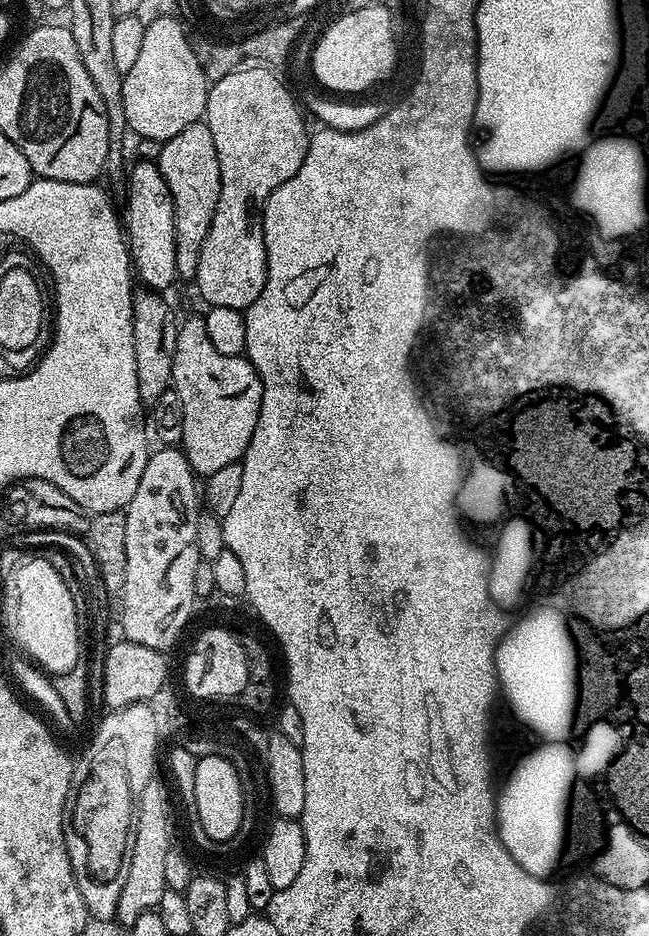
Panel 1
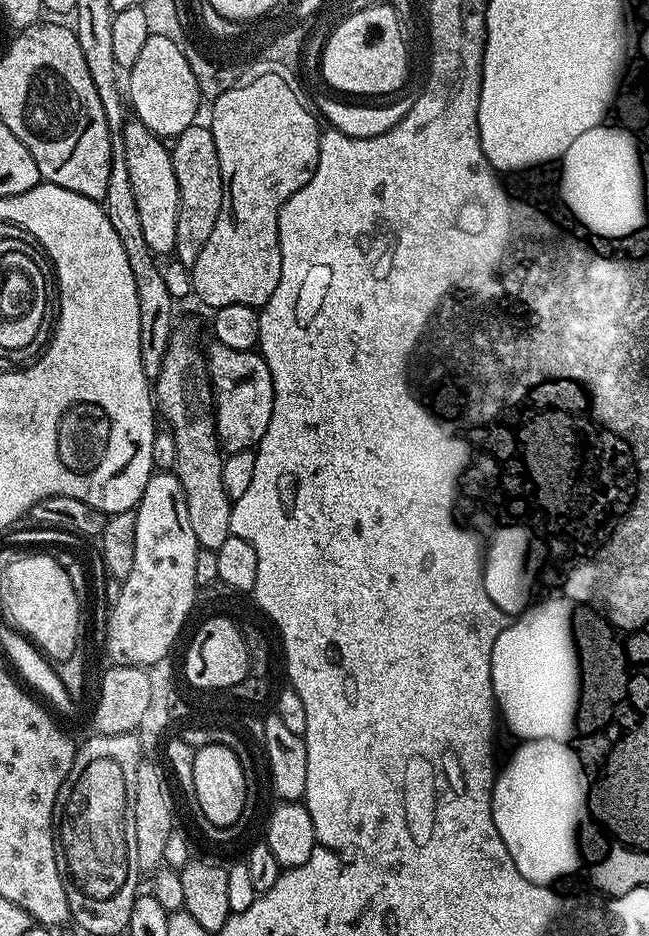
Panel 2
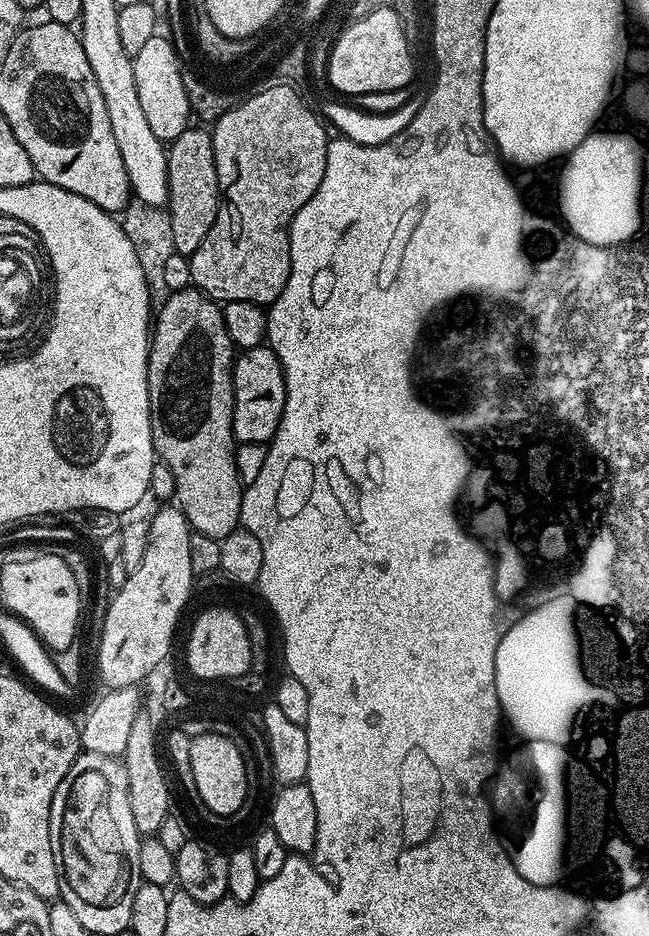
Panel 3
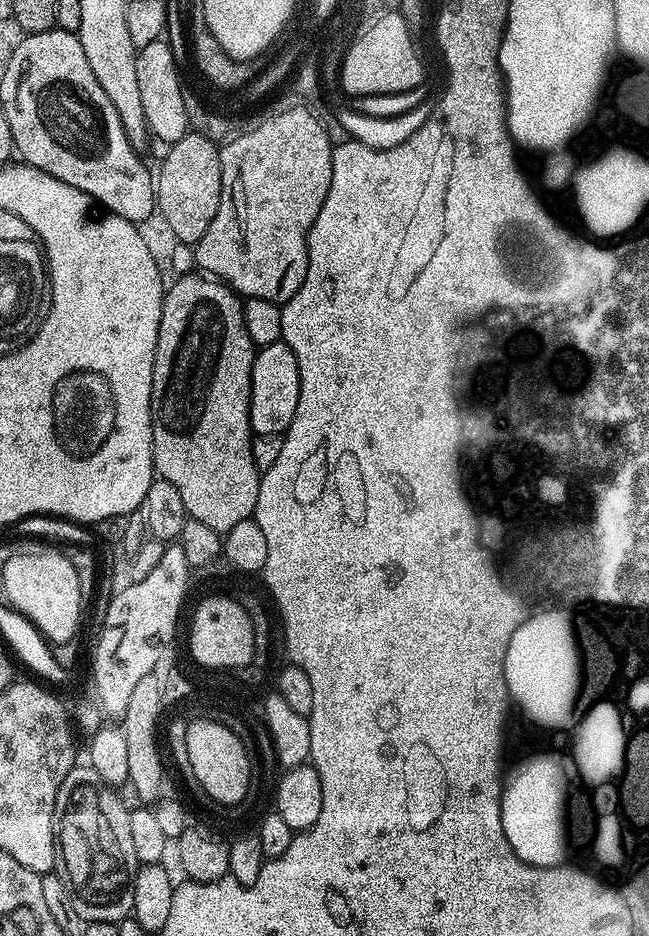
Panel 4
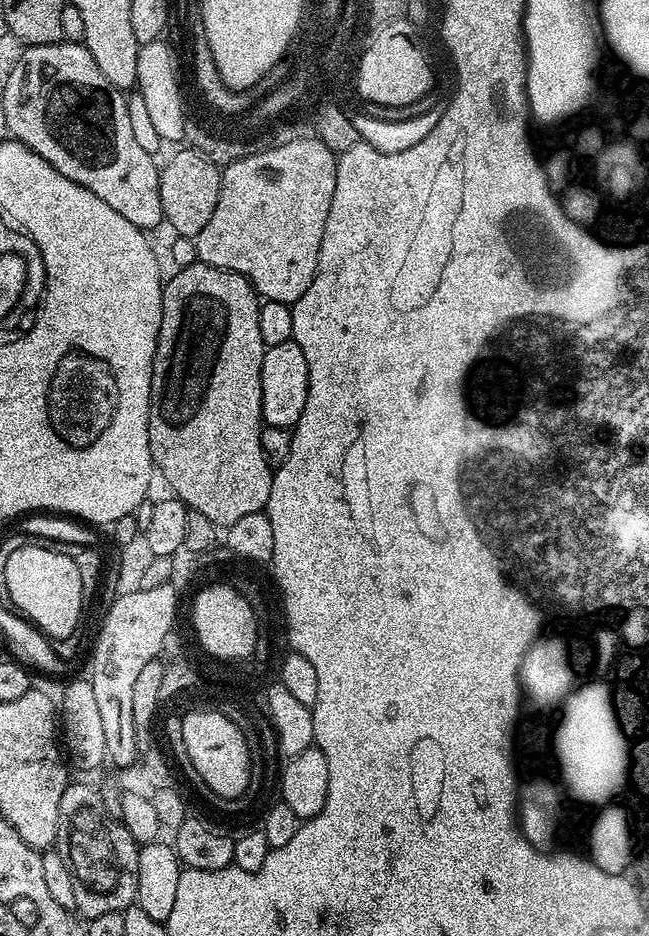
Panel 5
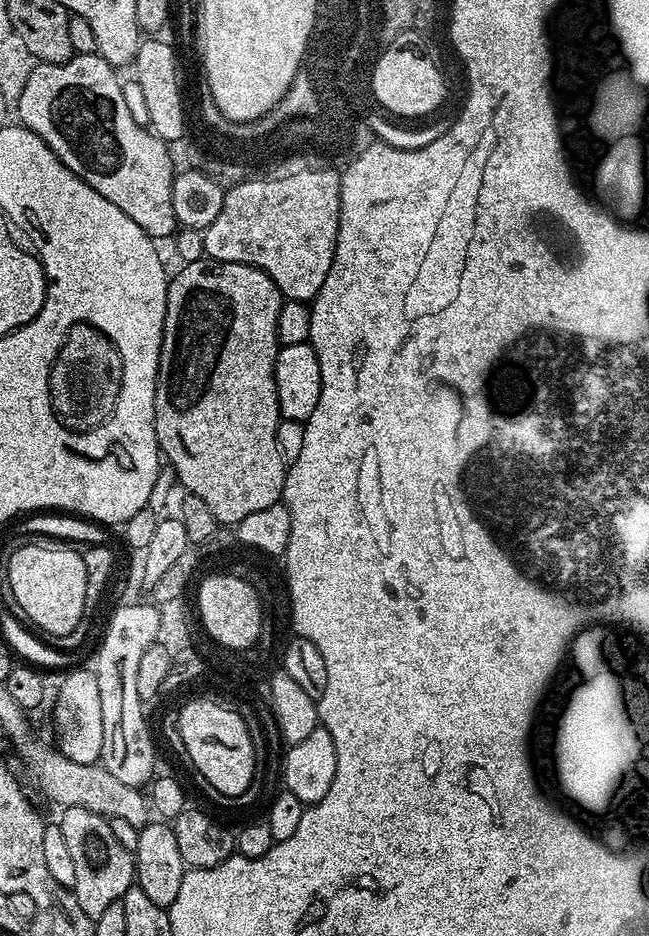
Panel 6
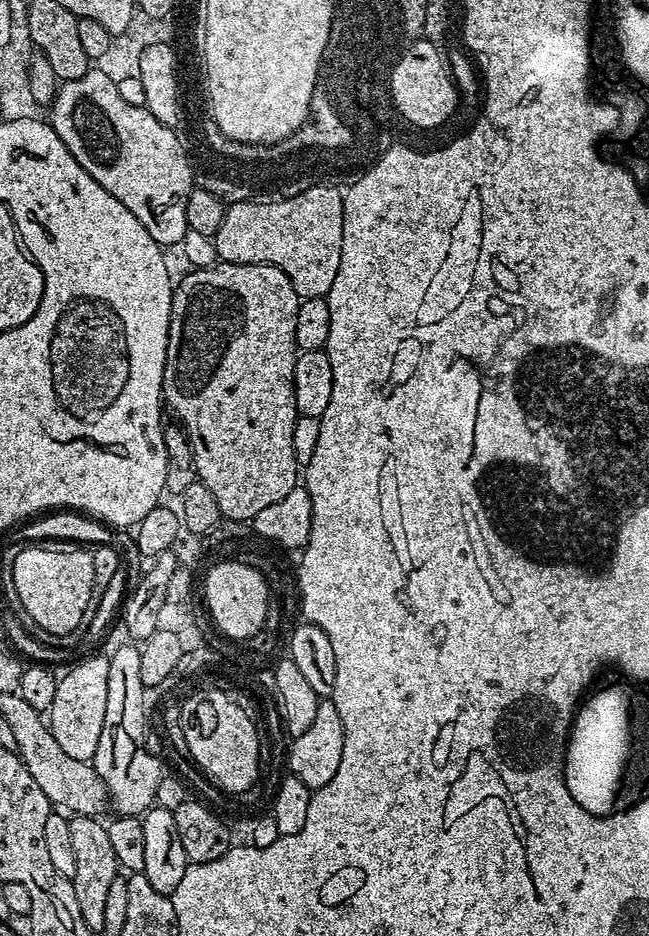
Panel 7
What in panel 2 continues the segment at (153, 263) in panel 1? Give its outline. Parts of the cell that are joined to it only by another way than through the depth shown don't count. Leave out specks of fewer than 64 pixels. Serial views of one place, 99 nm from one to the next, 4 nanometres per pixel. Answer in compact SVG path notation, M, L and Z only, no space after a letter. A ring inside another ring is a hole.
M135 118L125 119L124 149L126 170L130 170L130 187L134 190L134 203L138 206L138 219L142 222L142 234L146 234L146 246L157 257L175 253L178 230L178 178L174 178L174 162L169 145L155 136L148 127Z

